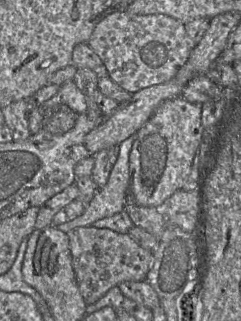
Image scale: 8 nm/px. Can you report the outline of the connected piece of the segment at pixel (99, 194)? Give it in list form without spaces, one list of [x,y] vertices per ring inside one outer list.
[[[136,133],[119,145],[119,152],[106,185],[97,189],[93,199],[79,217],[56,226],[66,233],[78,228],[89,227],[95,221],[111,217],[124,210],[129,190],[129,156]]]

